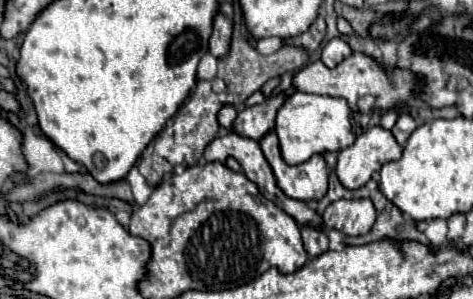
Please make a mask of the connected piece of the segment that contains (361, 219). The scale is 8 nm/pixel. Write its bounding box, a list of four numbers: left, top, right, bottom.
[323,200,377,236]

